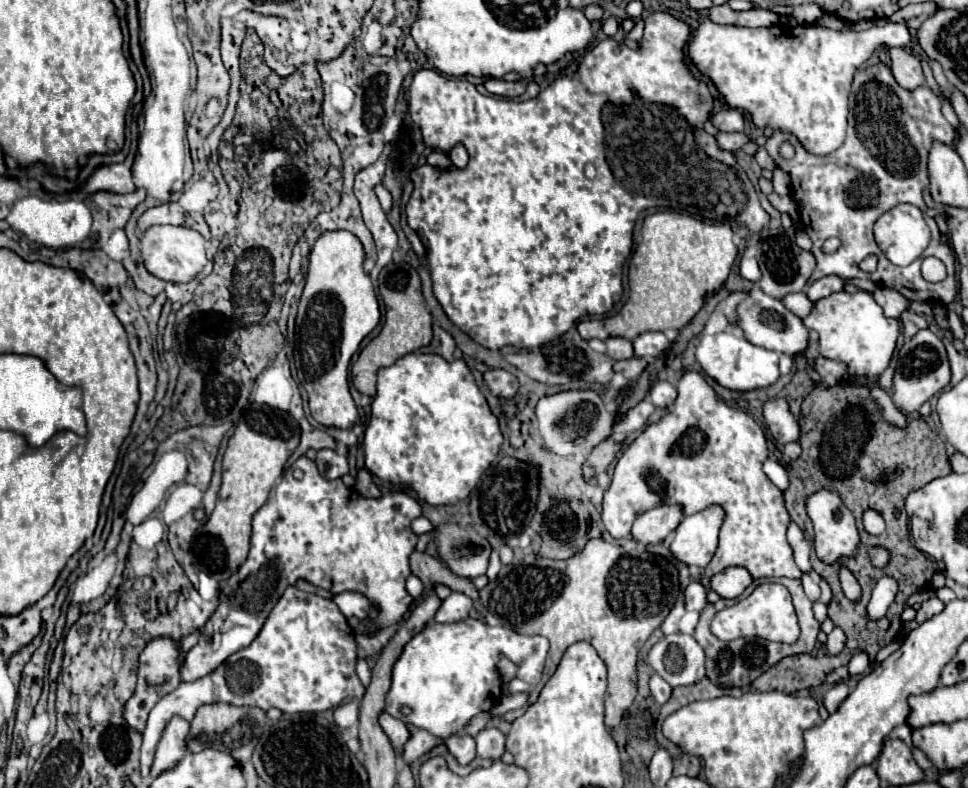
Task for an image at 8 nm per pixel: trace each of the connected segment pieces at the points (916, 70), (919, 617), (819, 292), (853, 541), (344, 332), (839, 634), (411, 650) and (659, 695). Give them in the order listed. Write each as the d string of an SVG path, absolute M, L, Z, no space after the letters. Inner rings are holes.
M890 48L888 52L892 56L892 74L902 88L914 90L924 84L924 72L918 58L906 54L902 48Z
M934 596L934 598L924 600L924 602L922 602L922 606L920 606L920 610L918 610L918 614L916 614L916 622L918 622L918 624L922 624L922 622L924 622L924 620L928 620L930 616L934 616L934 614L942 612L942 608L944 608L944 602L940 602L936 596Z
M824 276L824 278L820 278L820 280L816 280L816 282L810 284L806 296L808 296L812 302L816 302L816 300L820 300L820 298L826 298L826 296L834 294L834 292L840 292L844 284L846 284L846 280L842 280L842 278L838 278L838 276Z
M820 490L808 500L808 512L816 532L816 552L824 562L856 554L858 530L854 516L842 506L834 492Z
M346 230L322 232L310 252L306 286L304 286L304 292L298 304L298 314L296 314L298 340L294 348L294 362L296 362L298 380L308 392L310 414L316 422L324 426L350 428L358 422L358 410L356 410L356 404L348 388L348 366L350 366L352 356L358 352L360 342L380 324L380 306L378 306L372 280L364 270L364 258L366 258L366 252L362 248L360 238Z
M834 628L827 635L826 648L830 654L840 654L846 644L846 635L841 628Z
M470 616L460 622L452 622L452 624L432 622L426 626L426 630L418 632L404 646L400 658L396 660L394 670L392 670L394 676L392 676L392 688L388 692L388 708L386 710L392 716L400 718L402 722L410 722L416 728L424 728L434 736L448 738L448 736L460 732L472 716L476 716L480 712L488 712L498 704L498 698L502 696L500 694L502 680L500 680L500 672L498 672L500 656L506 656L514 664L522 664L528 660L528 670L518 670L518 678L528 684L538 684L538 680L542 678L548 646L550 646L550 642L544 636L522 636L522 634L518 634L514 630L506 630L502 626L488 626ZM402 706L410 706L412 714L404 716L400 712Z
M652 674L650 692L658 704L666 704L666 700L670 700L670 696L672 696L672 686L666 684L666 680L662 680L662 676Z

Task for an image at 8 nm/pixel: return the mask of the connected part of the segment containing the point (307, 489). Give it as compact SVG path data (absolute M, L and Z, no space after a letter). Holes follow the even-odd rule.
M300 456L282 474L280 484L274 488L274 498L256 512L250 554L246 562L220 584L220 604L200 630L196 646L186 654L182 680L198 680L220 666L230 654L246 648L262 630L266 616L270 616L282 592L298 580L308 580L332 594L364 594L376 610L374 618L368 616L362 620L368 636L402 622L414 604L404 584L412 574L408 556L418 542L410 524L418 516L422 516L422 506L416 498L404 492L388 492L378 498L362 496L354 488L348 488L342 478L326 480L314 460ZM216 622L232 624L222 632L218 648L214 644Z

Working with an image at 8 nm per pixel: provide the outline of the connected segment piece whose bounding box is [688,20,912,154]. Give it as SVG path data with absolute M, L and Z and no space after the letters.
M704 20L702 26L696 30L696 36L690 40L688 44L688 52L690 52L690 58L694 60L694 64L698 66L698 70L706 76L712 78L712 82L716 84L716 88L720 90L720 94L724 96L724 100L728 102L728 106L732 108L740 108L740 110L746 110L750 116L752 116L752 122L758 126L758 128L766 128L766 126L772 126L772 128L780 128L780 130L786 130L790 134L794 134L802 146L812 152L812 154L828 154L828 152L834 152L836 148L840 148L844 144L844 138L846 138L846 118L848 118L848 92L850 92L850 84L852 84L852 74L858 70L858 66L862 66L876 48L880 48L882 44L888 44L888 46L908 46L912 40L910 36L910 30L906 28L906 24L894 24L894 22L888 22L886 26L872 26L868 30L862 30L862 32L854 32L854 30L846 30L846 32L834 32L834 30L828 30L828 28L820 28L820 26L788 26L788 24L776 24L776 26L770 26L770 28L738 28L738 26L720 26L720 24L714 24L710 20Z

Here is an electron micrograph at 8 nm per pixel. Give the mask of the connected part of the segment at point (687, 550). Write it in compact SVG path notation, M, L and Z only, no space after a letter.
M718 504L704 508L694 516L684 516L670 542L672 554L688 566L706 566L718 548L722 522L724 508Z

